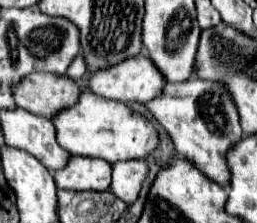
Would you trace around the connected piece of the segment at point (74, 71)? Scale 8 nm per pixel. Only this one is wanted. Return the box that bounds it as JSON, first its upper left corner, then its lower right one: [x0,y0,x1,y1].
[67,53,87,81]

